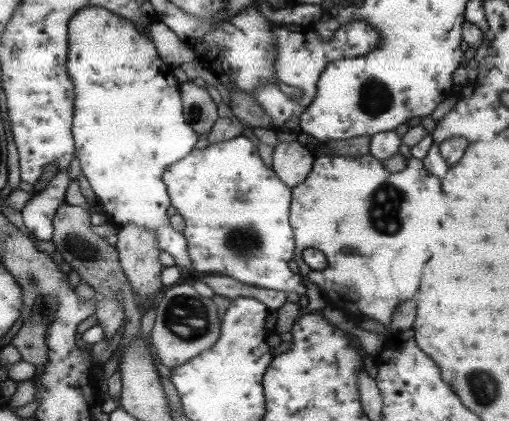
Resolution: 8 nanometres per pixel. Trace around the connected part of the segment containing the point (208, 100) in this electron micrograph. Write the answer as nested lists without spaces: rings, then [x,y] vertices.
[[[186,80],[184,83],[183,115],[196,131],[201,134],[211,132],[218,121],[218,107],[206,89]]]

